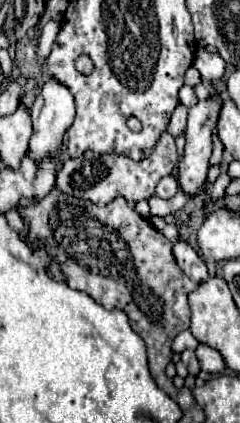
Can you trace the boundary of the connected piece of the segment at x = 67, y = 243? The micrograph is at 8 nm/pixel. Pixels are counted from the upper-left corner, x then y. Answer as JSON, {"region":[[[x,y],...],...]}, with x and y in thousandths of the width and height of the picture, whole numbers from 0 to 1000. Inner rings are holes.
{"region":[[[221,444],[179,473],[163,473],[138,487],[71,487],[71,501],[121,530],[121,548],[154,558],[171,572],[188,572],[196,596],[213,600],[213,643],[238,638],[238,657],[279,662],[304,686],[338,686],[371,695],[404,719],[438,723],[446,733],[496,728],[538,747],[546,775],[604,804],[613,813],[613,842],[621,842],[621,875],[638,898],[671,922],[688,922],[721,941],[721,903],[688,889],[688,870],[721,846],[721,799],[788,775],[796,733],[779,719],[788,690],[821,681],[771,643],[729,619],[721,605],[721,572],[696,567],[671,548],[654,548],[621,520],[588,515],[554,492],[529,487],[529,473],[496,463],[438,492],[413,492],[379,482],[371,473],[296,473],[238,444]]]}

